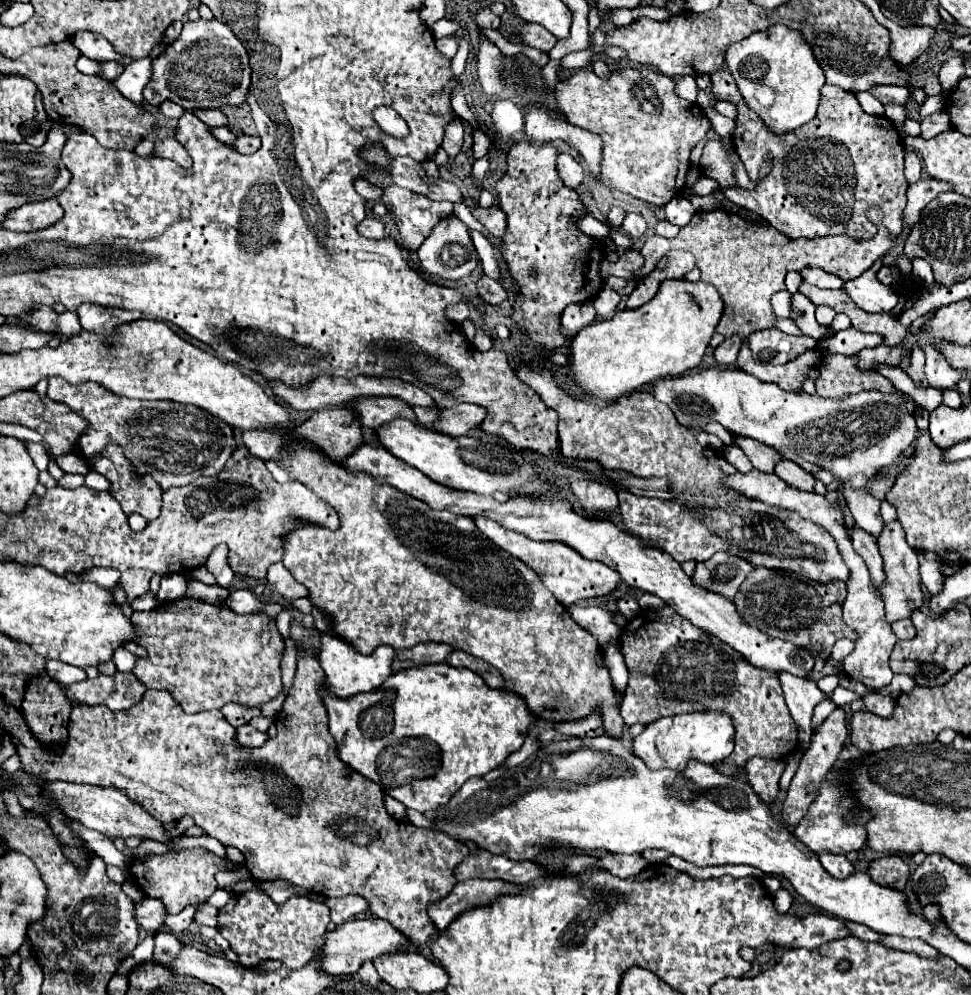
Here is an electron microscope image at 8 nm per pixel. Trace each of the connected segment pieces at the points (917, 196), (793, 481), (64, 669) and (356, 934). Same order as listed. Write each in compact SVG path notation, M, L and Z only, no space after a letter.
M926 179L926 181L918 181L918 183L908 187L908 205L904 209L904 229L910 229L918 221L920 211L940 191L952 191L952 185L944 183L944 181L938 181L938 179Z
M782 459L776 465L776 471L774 473L791 487L808 492L814 491L814 476L806 473L804 469L800 469L796 463L790 463L790 461Z
M48 661L46 663L46 671L48 671L48 675L52 679L56 679L58 683L62 683L64 687L86 679L84 669L76 669L74 665L60 665L60 661Z
M376 917L346 921L344 925L338 925L334 931L326 931L324 937L326 939L320 945L314 959L320 961L320 969L328 975L352 975L364 961L372 961L384 953L404 951L404 945L408 943L408 939L398 929L394 929L388 921Z

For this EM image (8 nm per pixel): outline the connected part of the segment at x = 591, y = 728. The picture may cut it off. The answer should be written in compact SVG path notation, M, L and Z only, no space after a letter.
M590 715L582 721L572 721L572 723L556 723L554 729L566 737L598 737L604 733L600 715Z

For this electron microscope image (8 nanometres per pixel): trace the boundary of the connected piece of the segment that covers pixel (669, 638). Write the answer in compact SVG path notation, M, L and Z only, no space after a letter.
M668 605L662 609L642 609L630 623L626 623L620 647L630 671L630 681L620 707L626 727L634 723L648 725L658 717L678 713L708 709L726 711L736 727L736 747L728 759L716 765L724 775L734 775L736 769L744 767L754 755L784 759L798 749L798 729L784 703L778 677L770 671L752 667L740 659L740 653L732 647L694 627L678 613L672 613Z

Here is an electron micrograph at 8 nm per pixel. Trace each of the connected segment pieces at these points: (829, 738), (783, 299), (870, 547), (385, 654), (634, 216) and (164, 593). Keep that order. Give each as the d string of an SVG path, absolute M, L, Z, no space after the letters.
M836 707L820 727L814 729L814 735L812 735L812 741L810 741L810 747L804 751L804 757L800 761L800 767L788 787L788 793L786 793L786 799L784 799L784 809L782 809L782 817L788 825L796 825L804 813L808 811L808 805L818 797L818 791L820 791L820 781L822 777L832 769L834 761L838 759L838 753L842 751L844 743L848 739L848 729L846 729L846 713L842 707Z
M780 291L780 293L774 293L772 295L772 309L778 317L784 317L788 319L790 317L790 311L792 311L792 305L790 305L790 293L788 291Z
M854 525L852 533L852 545L856 549L856 553L864 559L868 571L870 571L870 577L872 577L872 583L878 587L880 583L884 583L884 571L882 571L882 557L878 553L878 539L874 539L870 533L864 533L860 527Z
M320 635L320 659L318 661L320 661L320 667L324 669L324 673L328 677L330 693L340 697L340 699L348 699L352 695L366 693L366 691L372 691L378 685L382 685L382 681L392 675L392 669L390 669L392 657L394 657L394 649L388 645L380 645L374 653L362 655L338 637Z
M628 213L628 215L624 217L622 229L624 229L626 235L638 239L638 237L642 237L644 231L646 231L646 221L644 221L644 217L642 217L640 213Z
M180 573L164 575L160 589L158 589L158 601L174 601L186 595L186 579Z

